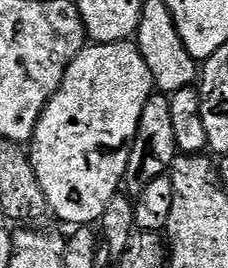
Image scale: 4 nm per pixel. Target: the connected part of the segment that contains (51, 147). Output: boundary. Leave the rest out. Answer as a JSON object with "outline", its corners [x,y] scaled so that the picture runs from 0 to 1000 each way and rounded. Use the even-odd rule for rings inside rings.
{"outline":[[[588,157],[399,160],[303,243],[250,347],[171,440],[127,537],[127,582],[206,739],[219,799],[307,840],[399,840],[447,821],[496,735],[526,724],[539,653],[566,616],[575,530],[601,511],[636,377],[680,340],[680,306]]]}

